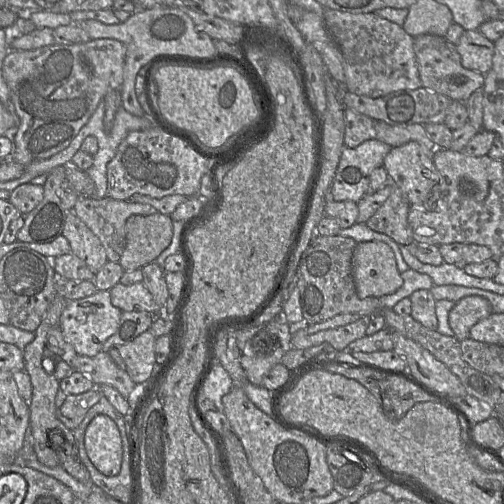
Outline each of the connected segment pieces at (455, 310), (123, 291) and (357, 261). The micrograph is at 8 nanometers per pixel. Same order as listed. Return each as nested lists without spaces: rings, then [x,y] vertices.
[[[477,295],[466,296],[455,303],[449,312],[449,325],[459,340],[469,338],[470,329],[493,313],[490,302]]]
[[[142,282],[131,285],[116,284],[110,290],[111,303],[122,312],[146,311],[158,315],[158,306]]]
[[[382,241],[357,243],[352,256],[352,275],[357,295],[362,299],[392,294],[403,285],[395,255]]]

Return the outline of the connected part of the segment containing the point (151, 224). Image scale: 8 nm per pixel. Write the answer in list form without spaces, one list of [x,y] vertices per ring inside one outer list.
[[[132,215],[125,223],[125,248],[119,264],[126,271],[154,262],[170,245],[173,235],[170,215]]]

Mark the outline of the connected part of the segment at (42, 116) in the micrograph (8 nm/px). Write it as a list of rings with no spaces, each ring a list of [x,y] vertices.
[[[108,38],[89,40],[88,42],[83,44],[74,45],[52,44],[34,50],[26,51],[9,50],[3,61],[3,78],[10,90],[11,101],[14,105],[16,115],[19,118],[18,127],[11,135],[13,141],[13,152],[10,158],[14,159],[16,162],[22,164],[23,166],[28,166],[34,161],[49,159],[50,157],[67,148],[72,140],[77,136],[81,128],[89,121],[91,116],[94,114],[103,97],[109,91],[119,90],[121,88],[121,85],[123,83],[125,55],[126,48],[124,44],[118,40]]]

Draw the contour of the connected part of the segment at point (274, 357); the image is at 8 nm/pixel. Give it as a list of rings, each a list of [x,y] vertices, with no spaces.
[[[283,309],[256,334],[256,337],[266,337],[261,344],[262,347],[259,347],[254,355],[242,355],[240,363],[248,382],[261,386],[266,373],[280,363],[283,355],[292,348],[291,325]]]

